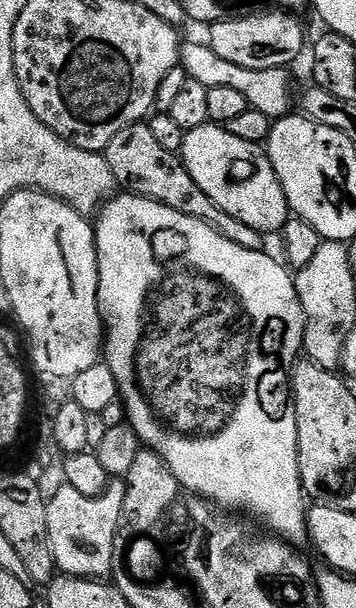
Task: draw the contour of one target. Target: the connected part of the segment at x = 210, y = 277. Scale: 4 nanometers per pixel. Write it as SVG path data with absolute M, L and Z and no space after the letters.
M119 192L108 198L93 225L99 265L97 302L105 331L105 361L113 372L113 380L117 380L119 398L126 410L126 421L137 432L140 443L146 449L157 452L157 456L161 456L161 460L169 464L169 472L177 476L180 487L186 493L188 490L191 494L200 494L227 510L252 514L271 529L268 531L274 537L281 538L296 548L302 547L302 542L308 541L309 502L303 492L297 464L297 416L292 405L291 375L293 364L298 363L301 358L305 316L299 303L292 271L278 257L270 258L270 253L241 248L241 244L233 244L233 240L221 236L221 232L217 232L217 228L207 222L185 216L185 212L177 212L177 208L169 208L157 200L142 198L140 194Z

